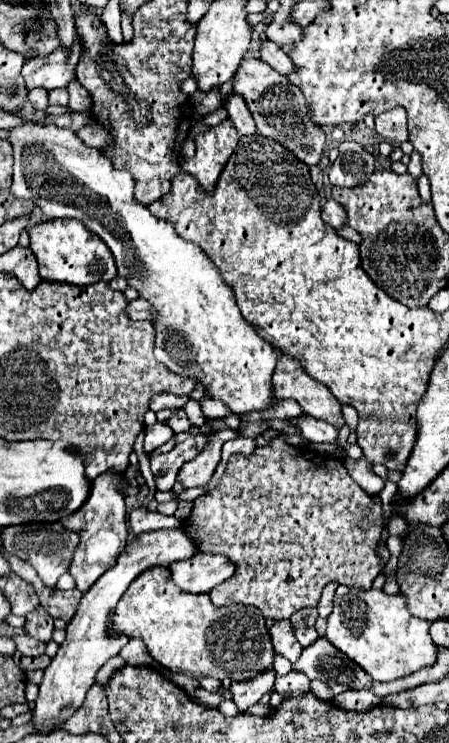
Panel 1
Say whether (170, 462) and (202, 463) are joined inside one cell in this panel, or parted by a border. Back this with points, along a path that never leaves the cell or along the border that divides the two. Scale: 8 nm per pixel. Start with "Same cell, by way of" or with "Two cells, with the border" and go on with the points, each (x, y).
Two cells, with the border (173, 490), (178, 471), (181, 471), (182, 465), (186, 461), (194, 459), (208, 442), (208, 430)

